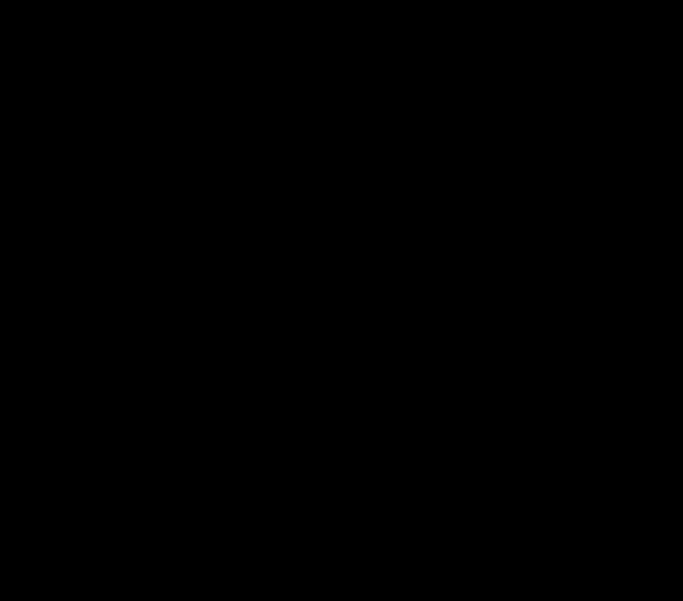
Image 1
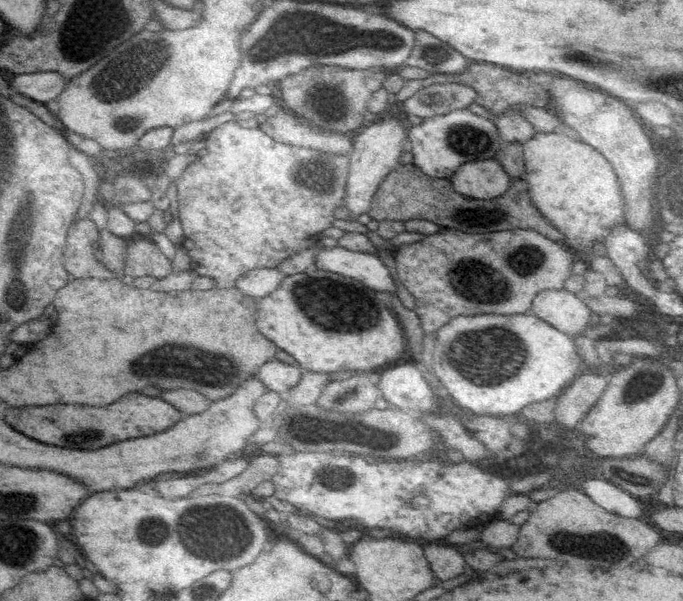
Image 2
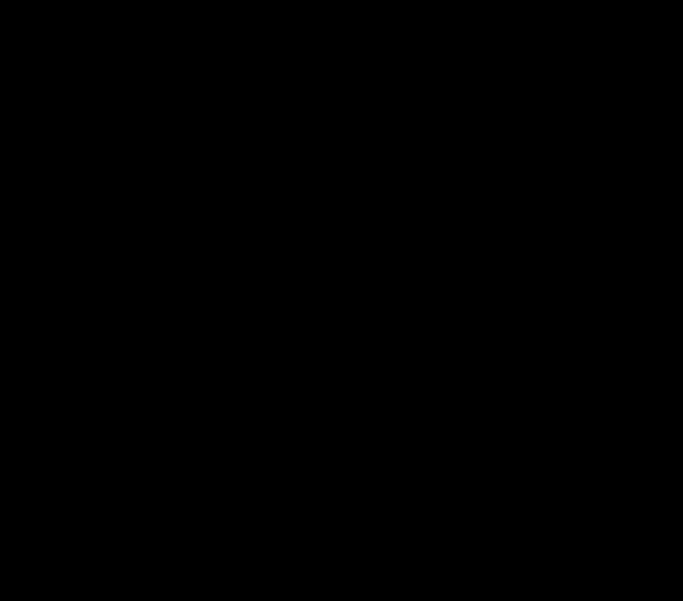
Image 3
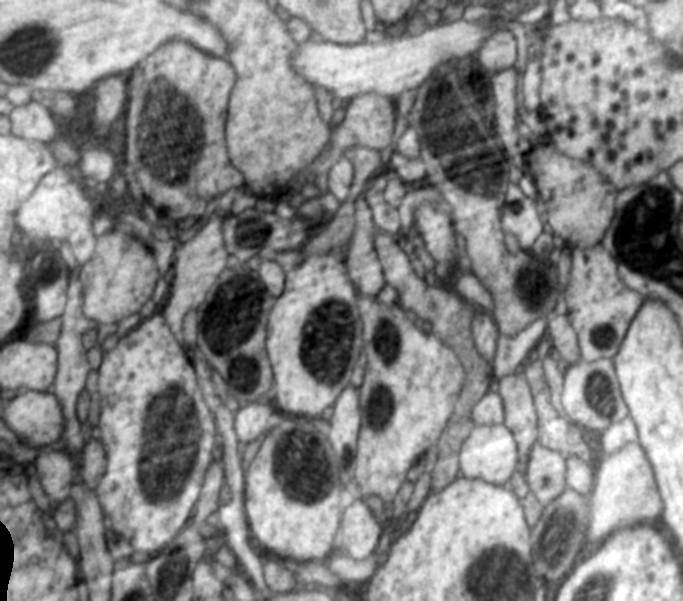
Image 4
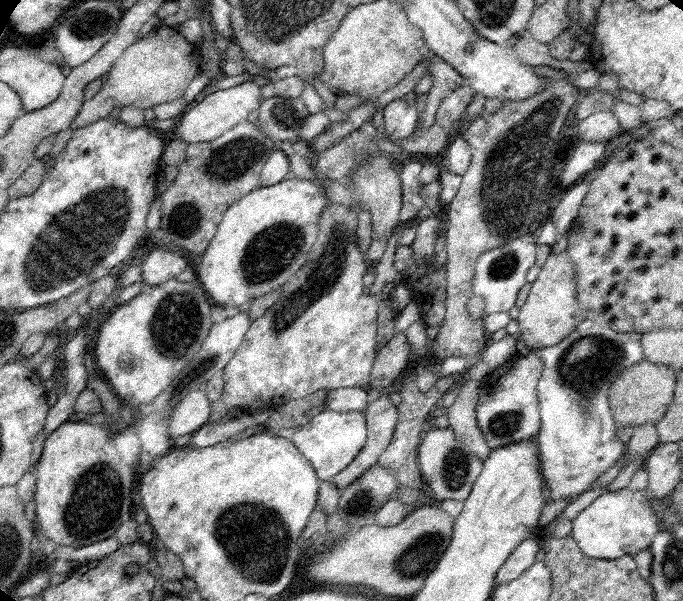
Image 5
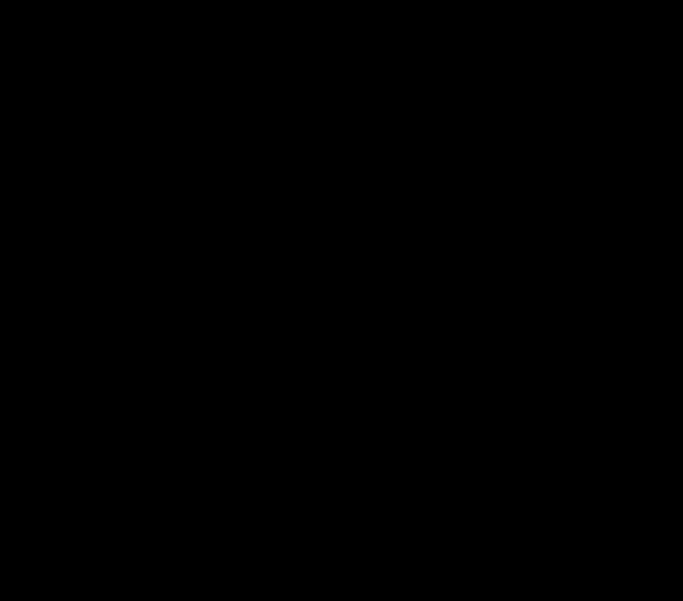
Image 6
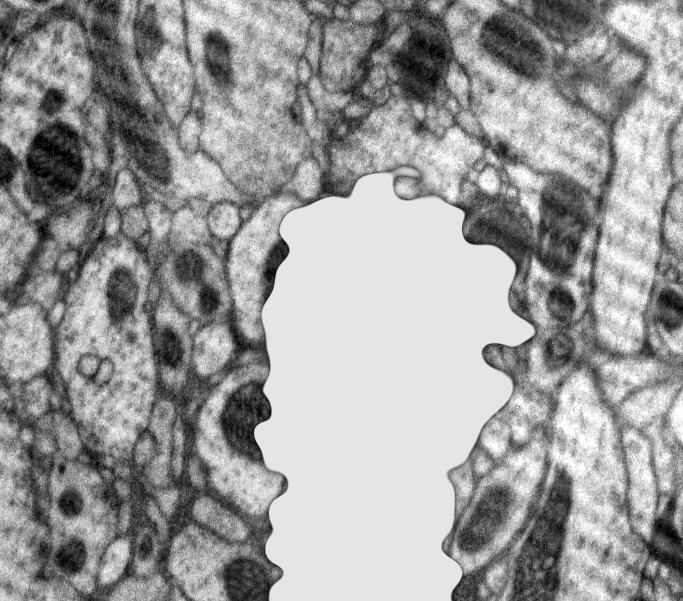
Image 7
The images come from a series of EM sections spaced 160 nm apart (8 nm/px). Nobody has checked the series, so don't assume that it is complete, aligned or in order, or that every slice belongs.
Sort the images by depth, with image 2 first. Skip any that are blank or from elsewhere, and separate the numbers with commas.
2, 7, 4, 5

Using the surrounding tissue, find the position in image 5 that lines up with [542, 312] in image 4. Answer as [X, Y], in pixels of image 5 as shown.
[467, 366]

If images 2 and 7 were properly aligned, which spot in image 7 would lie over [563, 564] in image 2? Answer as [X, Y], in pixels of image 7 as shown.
[56, 510]

